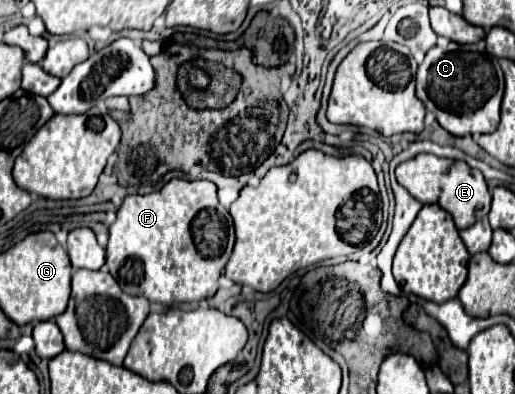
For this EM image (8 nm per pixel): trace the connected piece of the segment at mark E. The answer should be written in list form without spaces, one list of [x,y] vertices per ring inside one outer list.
[[[418,154],[416,158],[402,162],[396,168],[396,178],[422,204],[438,204],[446,212],[452,212],[452,218],[460,230],[472,226],[490,212],[492,198],[488,194],[486,180],[480,170],[470,168],[466,162],[454,162],[448,158],[438,158],[434,154]]]

